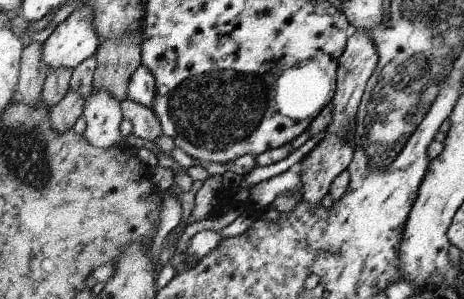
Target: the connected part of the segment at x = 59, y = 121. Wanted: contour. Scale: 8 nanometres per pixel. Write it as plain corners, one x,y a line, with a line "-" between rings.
69,90
65,97
54,107
49,109
49,117
54,131
60,135
68,129
73,129
77,119
83,115
85,99
78,91

